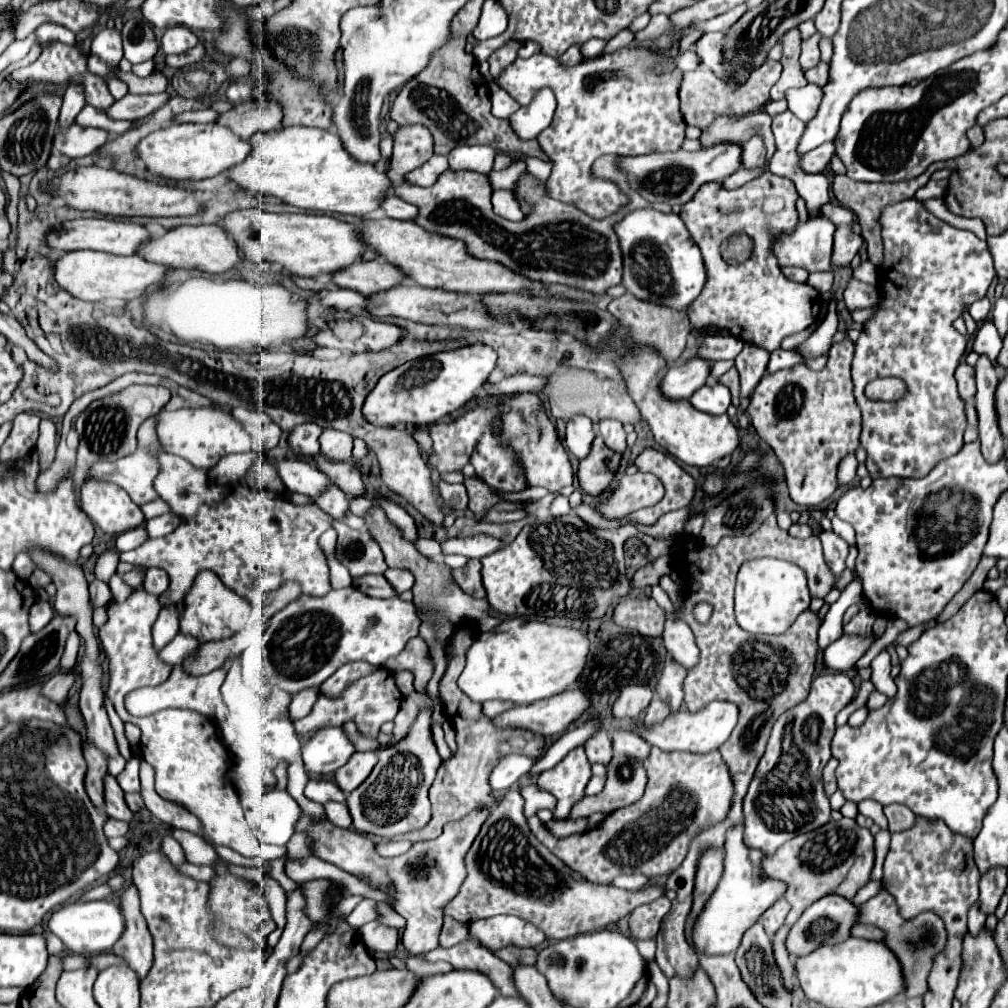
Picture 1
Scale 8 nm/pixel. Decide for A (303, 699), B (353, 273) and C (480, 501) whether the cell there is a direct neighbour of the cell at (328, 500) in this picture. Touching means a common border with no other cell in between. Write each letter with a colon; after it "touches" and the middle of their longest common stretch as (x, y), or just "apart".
A: apart
B: apart
C: apart

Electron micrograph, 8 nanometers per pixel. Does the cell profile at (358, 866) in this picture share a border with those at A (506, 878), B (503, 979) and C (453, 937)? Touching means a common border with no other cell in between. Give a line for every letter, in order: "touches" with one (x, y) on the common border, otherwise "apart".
A: touches (464, 863)
B: touches (429, 950)
C: touches (440, 931)

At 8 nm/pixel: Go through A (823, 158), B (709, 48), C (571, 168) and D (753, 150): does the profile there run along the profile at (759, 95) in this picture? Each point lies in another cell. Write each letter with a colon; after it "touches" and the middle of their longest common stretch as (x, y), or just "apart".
A: apart
B: touches (714, 73)
C: touches (679, 100)
D: apart

